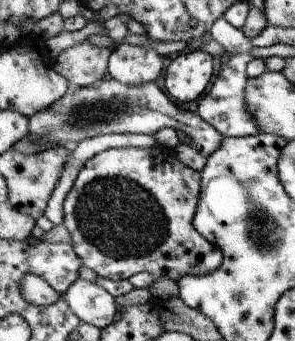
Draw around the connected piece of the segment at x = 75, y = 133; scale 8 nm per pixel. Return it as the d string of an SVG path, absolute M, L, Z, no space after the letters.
M109 76L104 77L101 81L93 87L74 87L71 89L69 95L63 95L59 101L56 101L47 110L39 111L37 114L28 117L28 133L31 135L39 135L41 139L46 139L49 143L64 143L75 144L97 135L108 134L147 134L153 136L160 129L172 127L177 131L183 131L189 139L191 139L192 146L194 146L201 155L209 158L220 149L225 141L225 137L212 124L206 123L198 113L189 111L189 108L177 107L175 103L171 103L171 99L153 83L141 83L141 87L137 85L127 85L119 83Z

